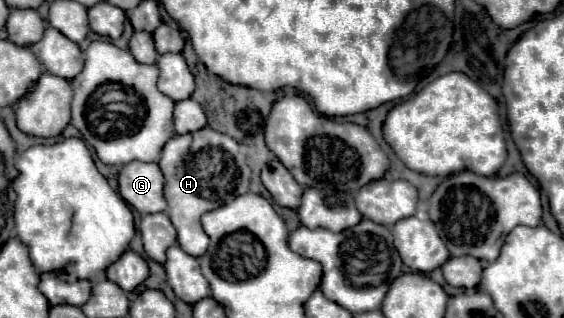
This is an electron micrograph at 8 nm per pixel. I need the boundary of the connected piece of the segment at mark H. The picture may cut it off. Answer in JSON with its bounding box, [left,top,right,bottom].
[158,126,250,256]

